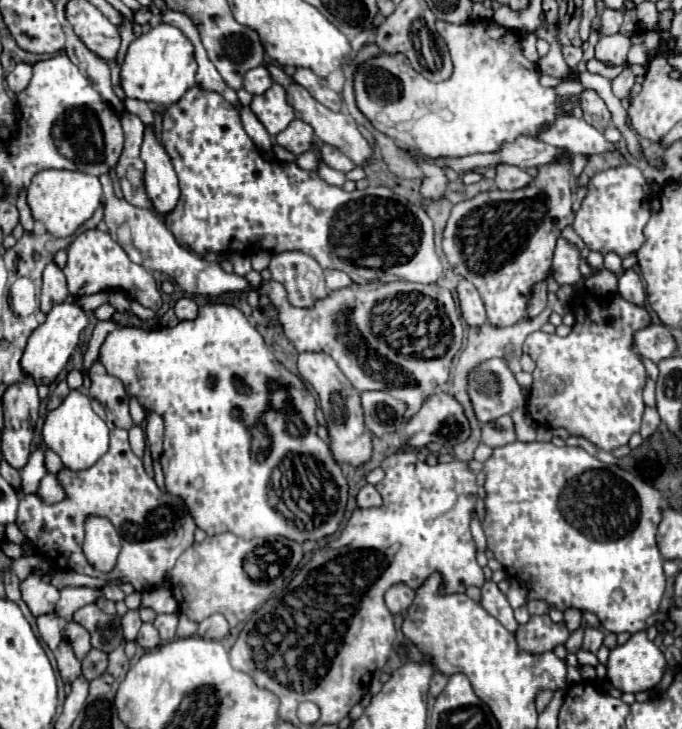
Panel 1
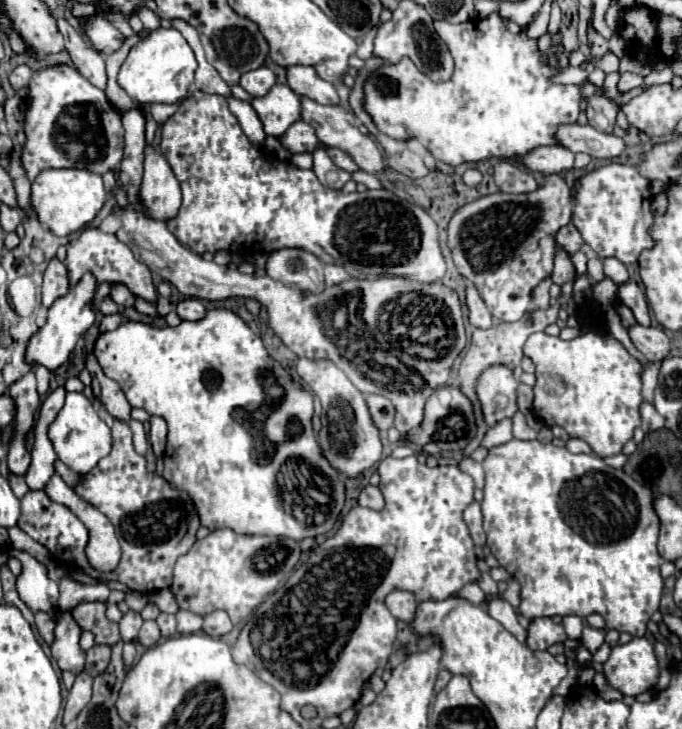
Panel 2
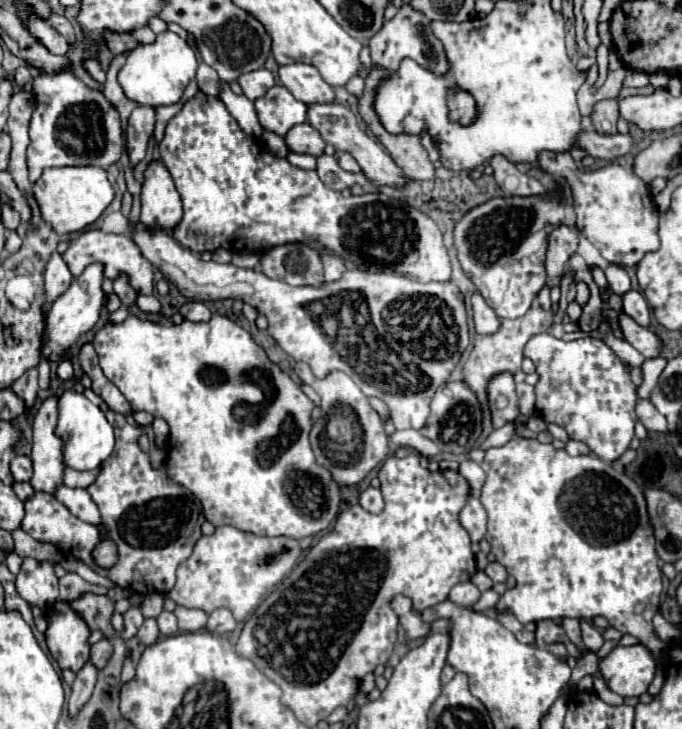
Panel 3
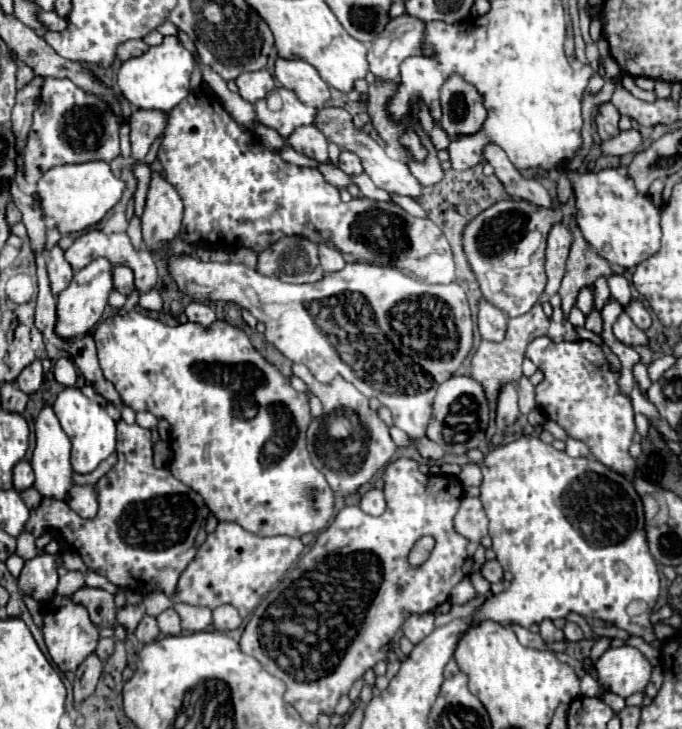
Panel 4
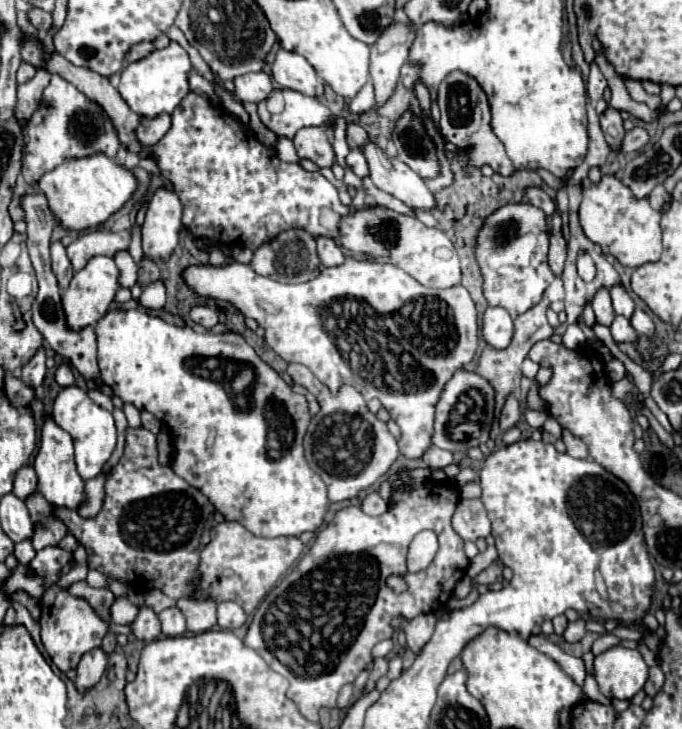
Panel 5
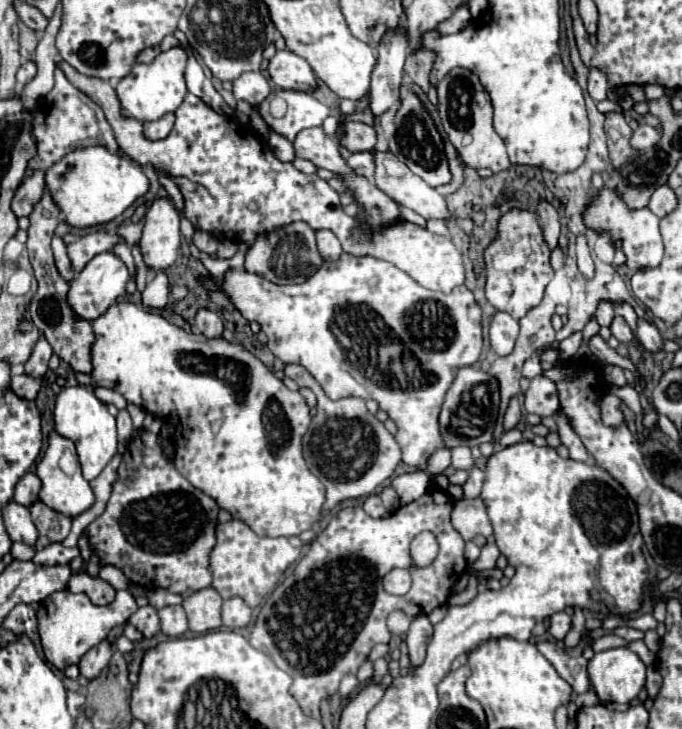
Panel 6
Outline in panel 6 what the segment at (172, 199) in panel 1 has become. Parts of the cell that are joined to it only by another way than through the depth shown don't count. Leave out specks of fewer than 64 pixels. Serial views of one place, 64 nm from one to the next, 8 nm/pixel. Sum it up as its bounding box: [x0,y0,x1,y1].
[140,198,180,270]

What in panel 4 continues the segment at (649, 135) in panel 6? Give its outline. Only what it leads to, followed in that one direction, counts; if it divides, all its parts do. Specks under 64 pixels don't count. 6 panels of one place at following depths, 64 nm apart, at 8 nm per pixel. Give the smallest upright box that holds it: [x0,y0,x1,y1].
[600,130,642,156]

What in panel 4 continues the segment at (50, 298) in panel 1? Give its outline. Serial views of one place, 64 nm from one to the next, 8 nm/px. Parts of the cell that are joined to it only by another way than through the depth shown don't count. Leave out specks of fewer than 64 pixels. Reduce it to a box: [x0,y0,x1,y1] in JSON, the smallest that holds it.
[46,246,74,296]

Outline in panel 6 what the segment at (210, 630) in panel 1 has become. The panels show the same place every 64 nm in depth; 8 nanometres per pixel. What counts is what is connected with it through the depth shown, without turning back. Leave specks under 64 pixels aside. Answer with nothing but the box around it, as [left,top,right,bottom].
[222,598,252,628]

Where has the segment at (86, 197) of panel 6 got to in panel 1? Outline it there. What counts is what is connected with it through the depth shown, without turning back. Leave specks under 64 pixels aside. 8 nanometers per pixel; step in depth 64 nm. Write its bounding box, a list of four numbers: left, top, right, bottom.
[26,170,100,238]

